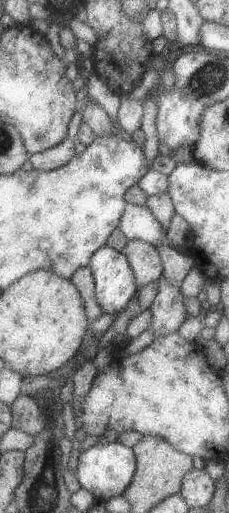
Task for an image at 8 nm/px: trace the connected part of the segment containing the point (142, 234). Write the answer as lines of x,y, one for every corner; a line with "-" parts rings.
127,204
118,228
128,240
143,240
154,246
173,246
161,223
145,204

